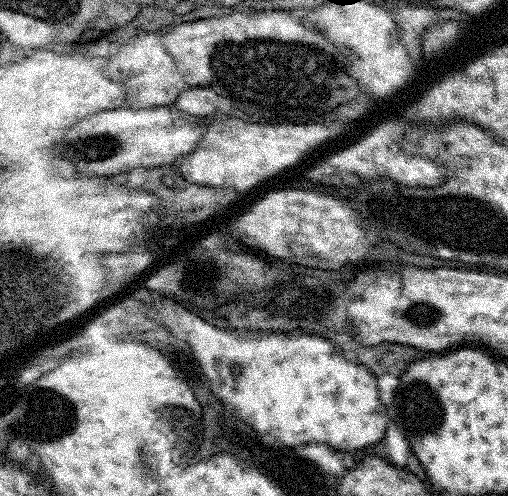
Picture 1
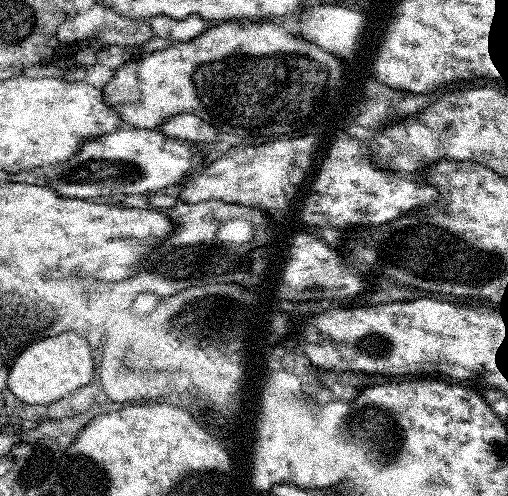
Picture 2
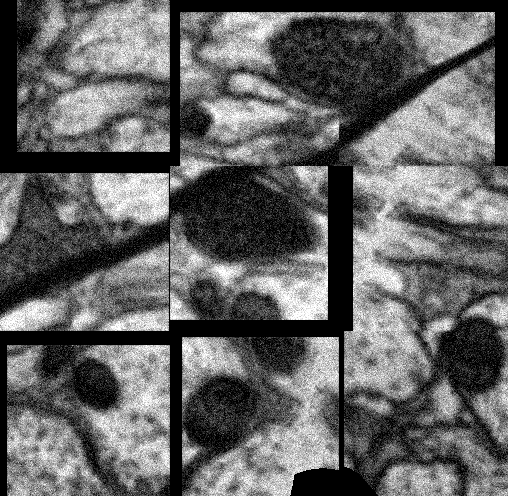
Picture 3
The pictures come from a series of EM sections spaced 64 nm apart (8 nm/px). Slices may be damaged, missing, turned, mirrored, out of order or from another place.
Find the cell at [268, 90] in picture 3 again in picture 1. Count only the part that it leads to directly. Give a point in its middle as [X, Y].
[197, 101]

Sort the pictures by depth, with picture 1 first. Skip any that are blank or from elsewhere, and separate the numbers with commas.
1, 2, 3

